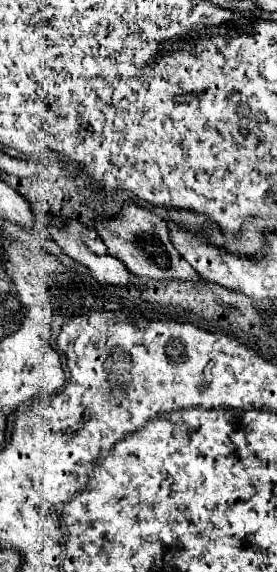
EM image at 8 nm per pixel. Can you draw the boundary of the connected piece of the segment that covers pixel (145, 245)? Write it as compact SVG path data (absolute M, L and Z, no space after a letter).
M125 203L117 219L101 221L95 225L95 229L103 237L109 253L121 259L133 275L153 281L193 281L193 283L199 281L197 271L181 257L181 253L177 253L169 237L167 223L161 221L161 217L151 213L149 209Z

